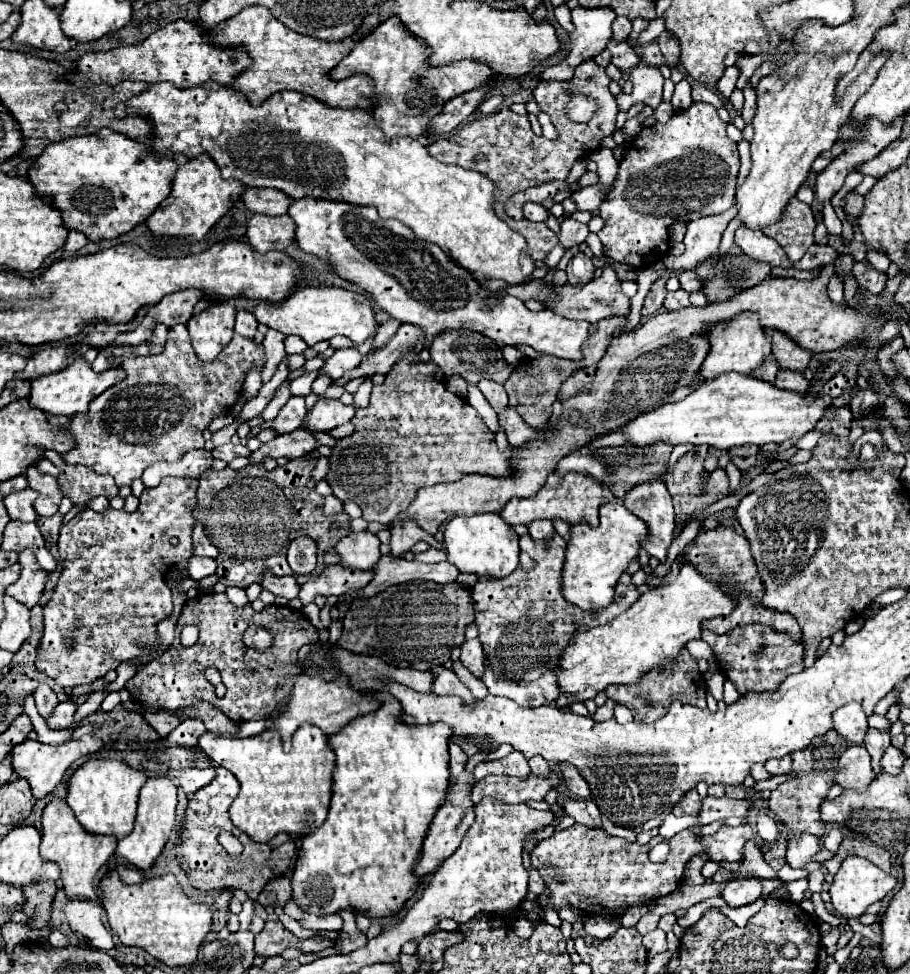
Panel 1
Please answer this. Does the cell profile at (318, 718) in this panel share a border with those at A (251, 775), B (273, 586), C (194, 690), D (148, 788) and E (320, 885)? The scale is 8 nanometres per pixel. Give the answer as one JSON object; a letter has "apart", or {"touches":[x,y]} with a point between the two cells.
{"A":{"touches":[294,734]},"B":"apart","C":{"touches":[292,684]},"D":"apart","E":{"touches":[361,715]}}

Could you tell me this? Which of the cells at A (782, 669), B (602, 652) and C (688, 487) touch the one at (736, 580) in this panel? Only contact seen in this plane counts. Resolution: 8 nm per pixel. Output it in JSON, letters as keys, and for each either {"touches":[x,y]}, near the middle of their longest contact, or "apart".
{"A":{"touches":[752,623]},"B":{"touches":[725,590]},"C":"apart"}

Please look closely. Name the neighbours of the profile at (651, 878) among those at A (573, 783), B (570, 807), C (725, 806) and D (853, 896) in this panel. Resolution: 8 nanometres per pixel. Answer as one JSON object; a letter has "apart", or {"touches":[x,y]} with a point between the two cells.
{"A":"apart","B":{"touches":[587,825]},"C":{"touches":[694,833]},"D":"apart"}

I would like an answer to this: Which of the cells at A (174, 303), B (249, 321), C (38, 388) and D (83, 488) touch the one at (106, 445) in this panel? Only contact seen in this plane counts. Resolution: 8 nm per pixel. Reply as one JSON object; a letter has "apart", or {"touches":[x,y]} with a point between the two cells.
{"A":{"touches":[178,323]},"B":{"touches":[243,335]},"C":{"touches":[102,392]},"D":{"touches":[90,469]}}

